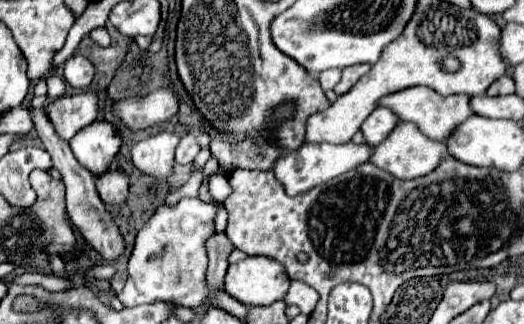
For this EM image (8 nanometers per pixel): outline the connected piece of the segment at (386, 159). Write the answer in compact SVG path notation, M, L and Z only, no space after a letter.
M399 122L397 128L393 130L393 134L389 134L389 138L385 138L385 142L381 142L373 150L371 164L397 176L399 180L413 180L417 176L425 176L425 174L433 172L439 166L439 162L443 160L445 152L447 152L447 146L443 142L435 142L435 140L427 138L413 122Z

